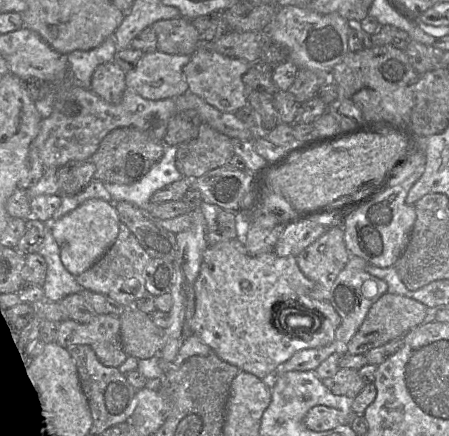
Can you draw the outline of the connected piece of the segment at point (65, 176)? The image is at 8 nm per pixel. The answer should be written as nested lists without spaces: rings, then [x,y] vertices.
[[[90,160],[71,161],[56,171],[58,195],[73,196],[84,190],[94,179],[95,165]]]

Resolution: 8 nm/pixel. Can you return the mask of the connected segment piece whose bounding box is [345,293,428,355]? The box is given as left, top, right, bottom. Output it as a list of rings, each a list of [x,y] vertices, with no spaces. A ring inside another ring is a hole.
[[[385,293],[370,308],[360,329],[346,345],[345,354],[365,355],[370,350],[382,346],[395,338],[405,336],[410,330],[425,322],[427,309],[423,303],[414,299],[398,294]]]

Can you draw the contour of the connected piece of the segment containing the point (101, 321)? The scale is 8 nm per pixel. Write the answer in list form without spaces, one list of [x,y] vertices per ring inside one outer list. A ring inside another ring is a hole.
[[[96,315],[87,323],[74,320],[60,322],[55,342],[67,348],[72,345],[89,345],[106,366],[118,368],[128,355],[120,339],[120,316]]]

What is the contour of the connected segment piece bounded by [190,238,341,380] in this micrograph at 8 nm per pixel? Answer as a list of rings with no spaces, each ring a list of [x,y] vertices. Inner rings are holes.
[[[239,238],[216,243],[208,246],[203,253],[200,272],[194,284],[195,312],[190,320],[190,331],[222,360],[238,367],[240,371],[264,380],[295,353],[327,346],[336,341],[335,332],[341,324],[341,317],[328,301],[319,301],[311,296],[314,286],[314,282],[299,269],[294,256],[279,257],[274,252],[253,256],[247,252],[242,239]],[[289,302],[295,302],[296,309],[304,315],[308,315],[306,311],[318,316],[319,328],[313,333],[310,330],[303,332],[301,337],[291,337],[279,331],[278,327],[281,327],[274,325],[274,318],[279,313],[277,308]]]

